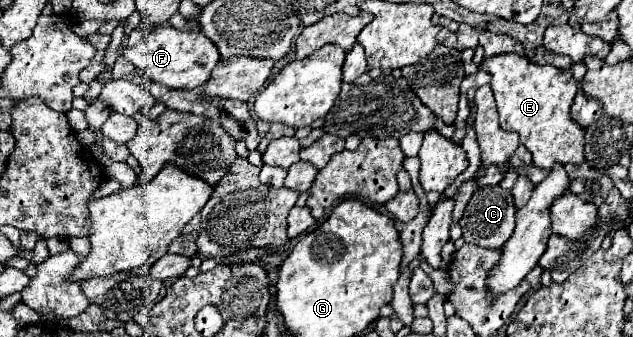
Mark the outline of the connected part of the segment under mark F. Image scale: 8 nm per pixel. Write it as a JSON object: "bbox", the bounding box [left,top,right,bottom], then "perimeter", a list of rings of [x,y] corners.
{"bbox":[122,25,220,89],"perimeter":[[[172,25],[154,27],[140,43],[136,43],[134,47],[126,47],[122,51],[122,55],[134,67],[142,69],[150,79],[154,79],[156,83],[166,85],[170,89],[194,89],[194,87],[204,85],[210,71],[214,69],[214,65],[220,59],[216,45],[206,35],[178,31]]]}

